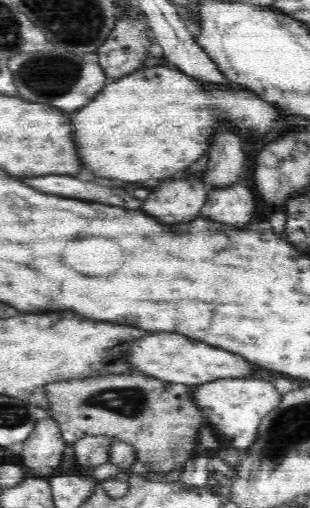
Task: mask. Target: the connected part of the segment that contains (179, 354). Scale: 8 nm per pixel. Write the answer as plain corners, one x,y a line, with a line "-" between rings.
163,331
154,333
155,335
147,335
147,339
143,339
143,343
135,347
135,351
130,351
130,363
135,363
135,367
139,367
138,373
192,388
217,379
251,379
257,373
257,369
250,361
235,352
193,341
179,333
163,333

